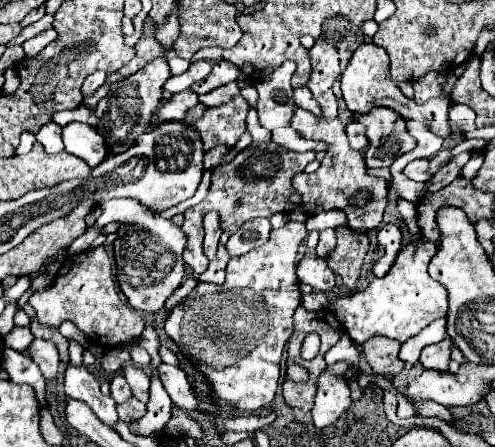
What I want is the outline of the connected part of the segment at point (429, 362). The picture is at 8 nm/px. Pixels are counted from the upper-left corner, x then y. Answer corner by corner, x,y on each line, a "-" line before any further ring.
444,338
438,344
430,344
422,350
420,362
424,368
434,368
434,370
448,370
450,362
450,338

